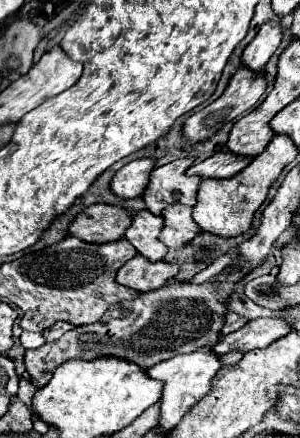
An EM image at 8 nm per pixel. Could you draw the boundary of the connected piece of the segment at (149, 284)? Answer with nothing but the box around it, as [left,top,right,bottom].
[117,256,179,292]

